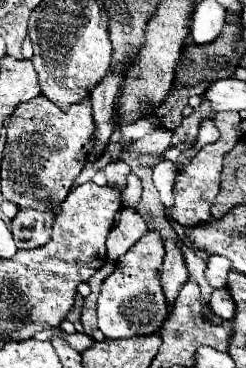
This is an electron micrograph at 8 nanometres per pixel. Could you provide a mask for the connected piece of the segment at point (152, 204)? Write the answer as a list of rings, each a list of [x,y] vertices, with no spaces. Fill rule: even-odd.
[[[152,166],[138,168],[136,174],[144,182],[144,192],[142,192],[142,198],[140,198],[138,206],[136,206],[136,210],[144,216],[148,226],[158,228],[158,232],[162,236],[162,226],[170,226],[170,224],[168,224],[168,220],[164,216],[164,206],[160,204],[160,194],[158,194],[154,182],[152,182]]]

